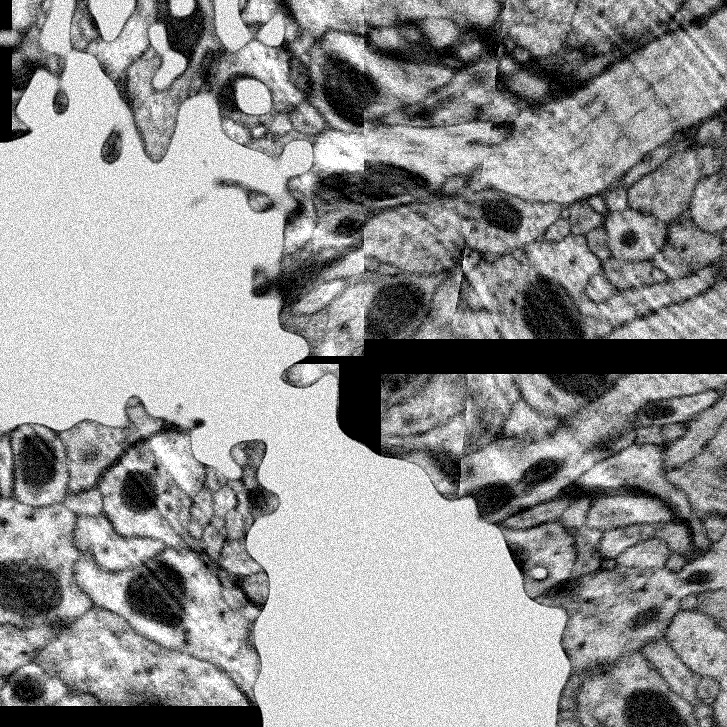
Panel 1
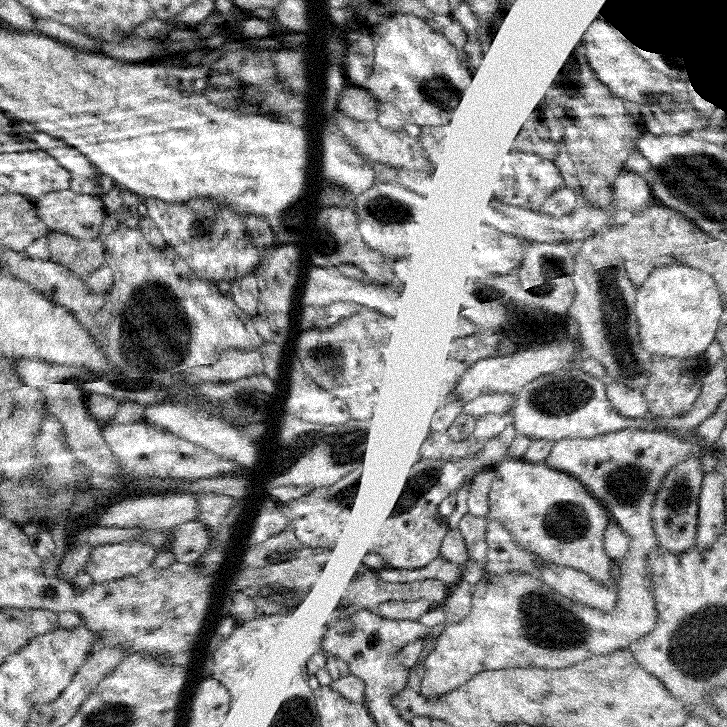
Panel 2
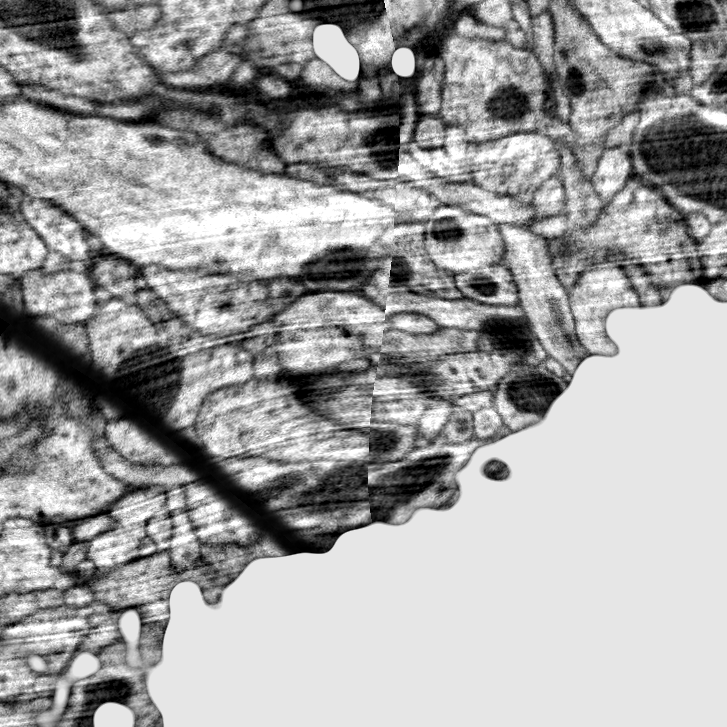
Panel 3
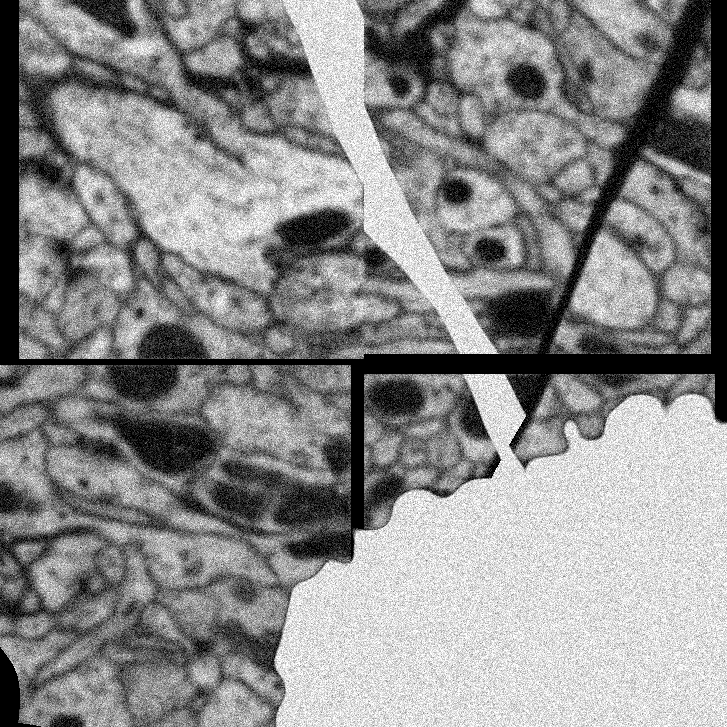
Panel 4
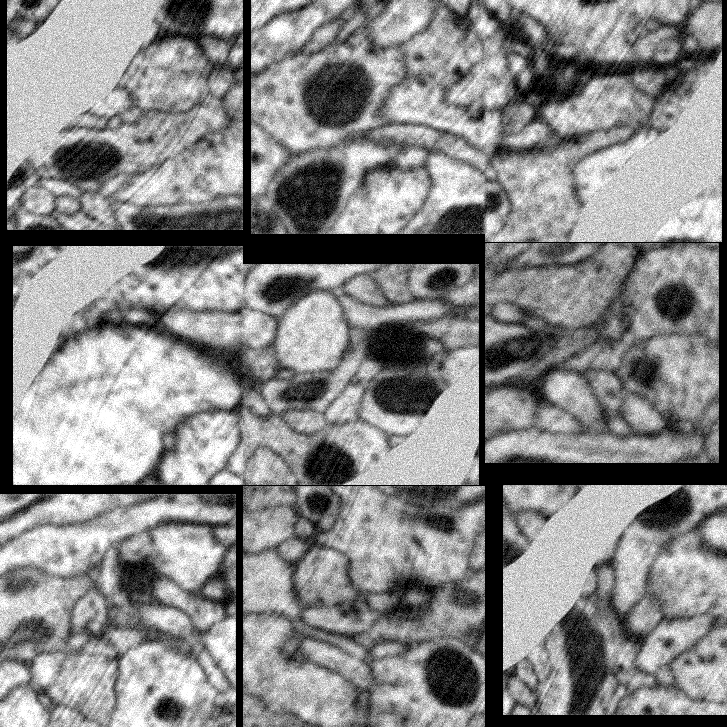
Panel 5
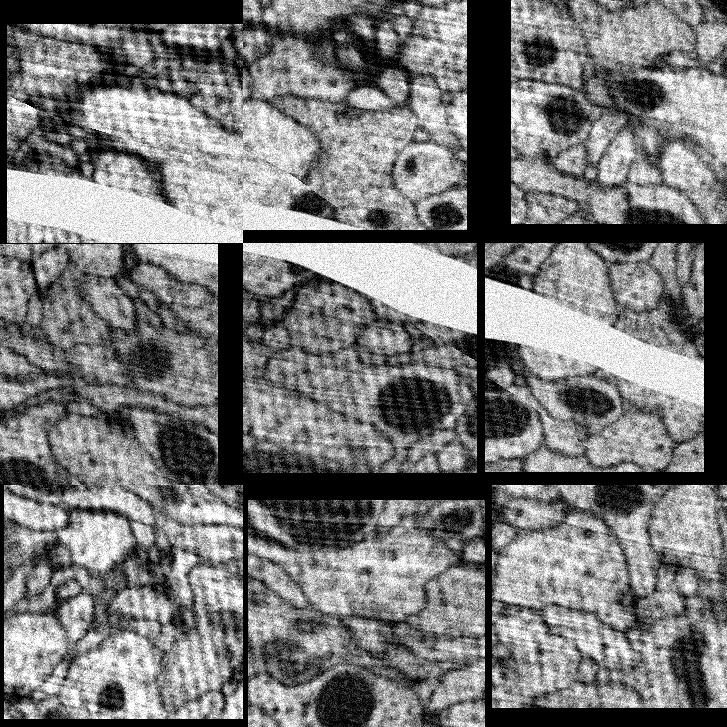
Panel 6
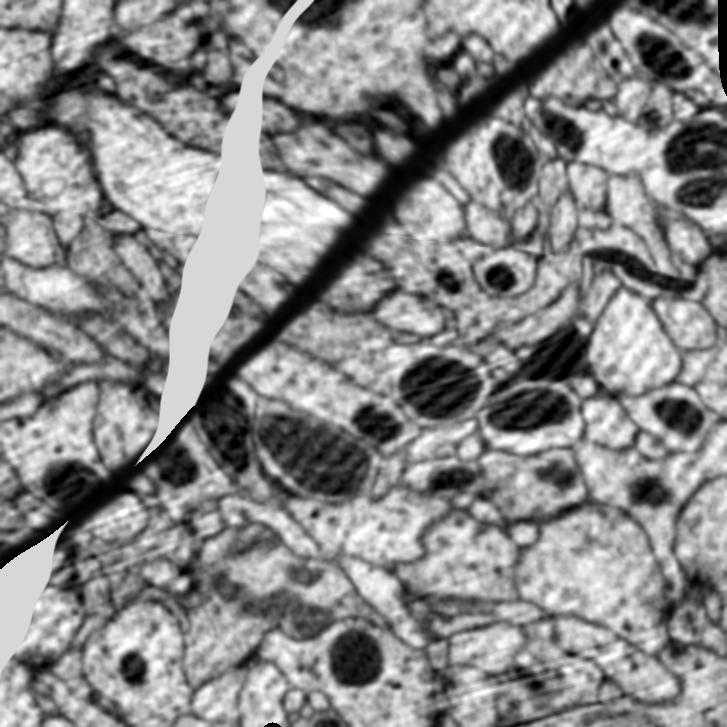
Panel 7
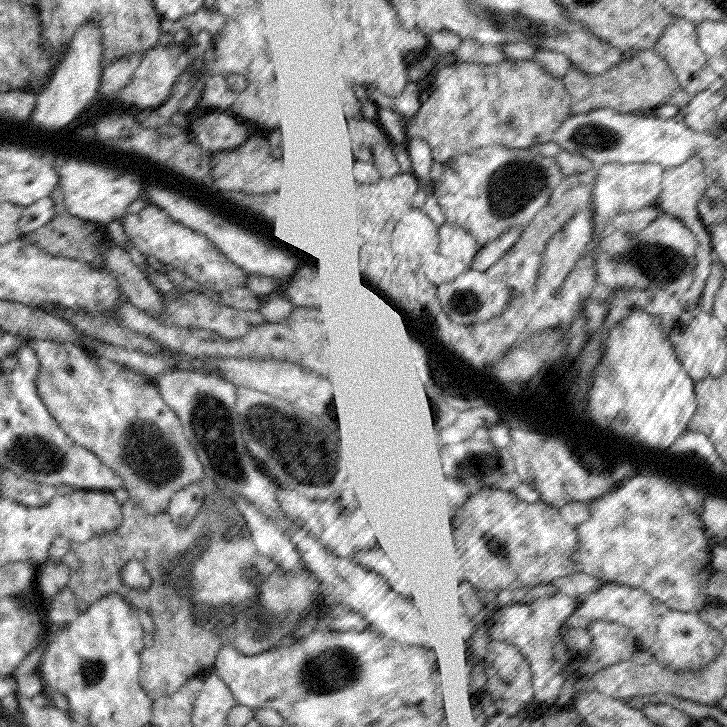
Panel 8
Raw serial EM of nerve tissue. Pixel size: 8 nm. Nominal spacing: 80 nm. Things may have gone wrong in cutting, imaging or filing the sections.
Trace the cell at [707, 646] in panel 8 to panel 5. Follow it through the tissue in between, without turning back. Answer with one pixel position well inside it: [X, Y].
[671, 638]

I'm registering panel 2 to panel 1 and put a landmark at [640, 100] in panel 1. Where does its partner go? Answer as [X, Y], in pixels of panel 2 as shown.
[65, 93]

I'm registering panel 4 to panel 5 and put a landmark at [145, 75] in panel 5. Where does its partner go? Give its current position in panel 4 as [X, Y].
[358, 283]

